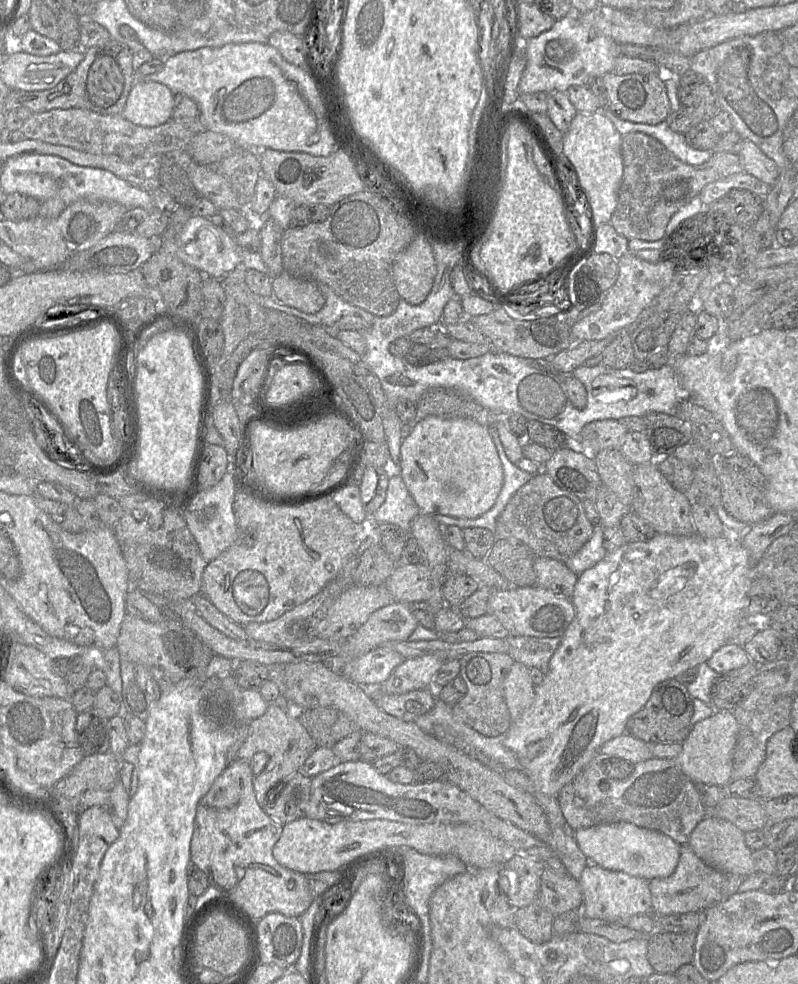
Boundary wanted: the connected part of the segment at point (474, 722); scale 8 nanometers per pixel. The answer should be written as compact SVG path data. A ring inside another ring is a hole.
M470 652L459 659L460 674L466 684L465 695L451 705L454 716L480 734L494 737L505 734L511 724L503 695L503 681L514 660L508 653Z

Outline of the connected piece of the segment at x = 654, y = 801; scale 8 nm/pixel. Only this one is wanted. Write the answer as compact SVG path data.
M597 755L556 796L563 816L570 827L573 830L578 830L600 824L625 821L639 827L659 831L670 836L680 845L688 844L691 832L707 815L707 809L701 802L696 783L682 772L675 760L653 757L638 762L634 764L629 777L616 780L610 778L601 768L601 761L604 757L611 756Z

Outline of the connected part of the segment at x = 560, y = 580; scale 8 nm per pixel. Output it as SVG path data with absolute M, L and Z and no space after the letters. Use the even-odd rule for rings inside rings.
M535 557L533 568L537 585L571 599L578 576L564 562Z

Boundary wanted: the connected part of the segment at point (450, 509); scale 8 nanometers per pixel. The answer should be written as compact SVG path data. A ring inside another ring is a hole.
M427 416L418 421L400 447L399 475L419 512L453 518L477 518L496 502L503 469L487 427L465 418Z

